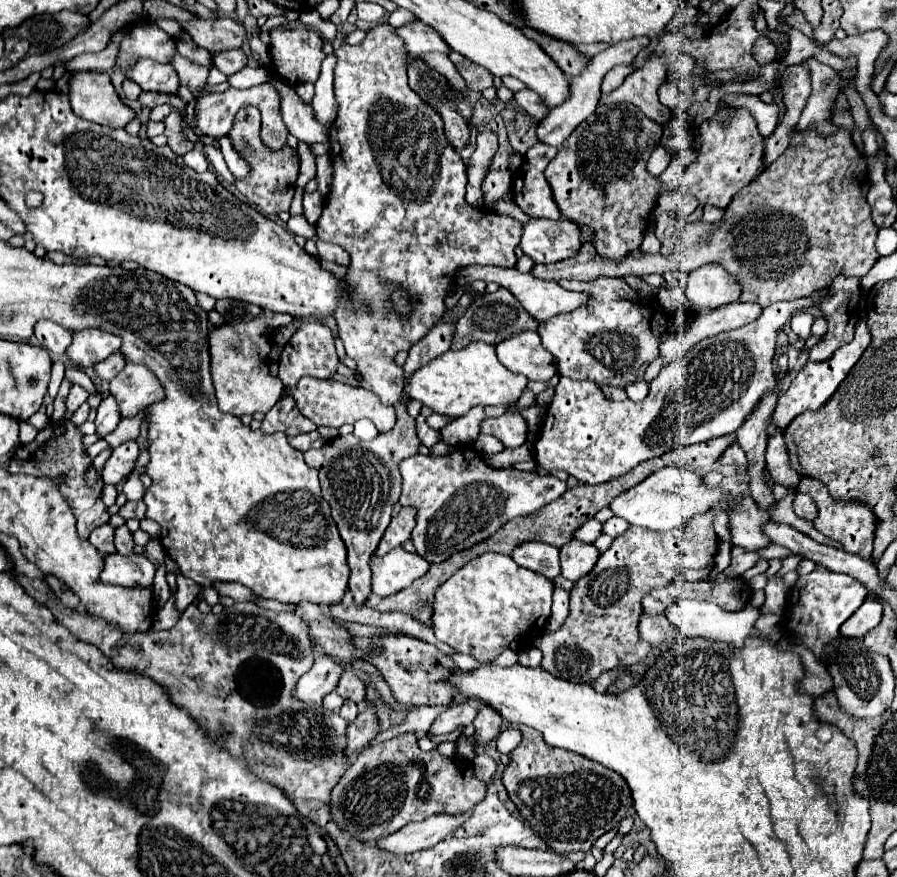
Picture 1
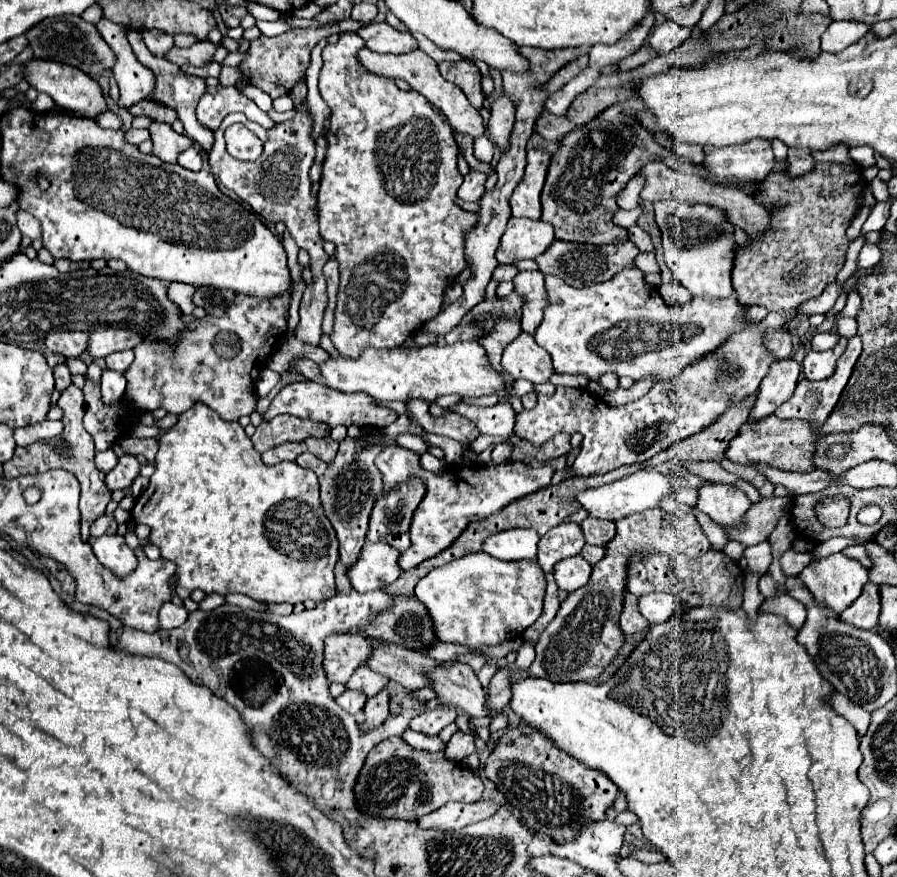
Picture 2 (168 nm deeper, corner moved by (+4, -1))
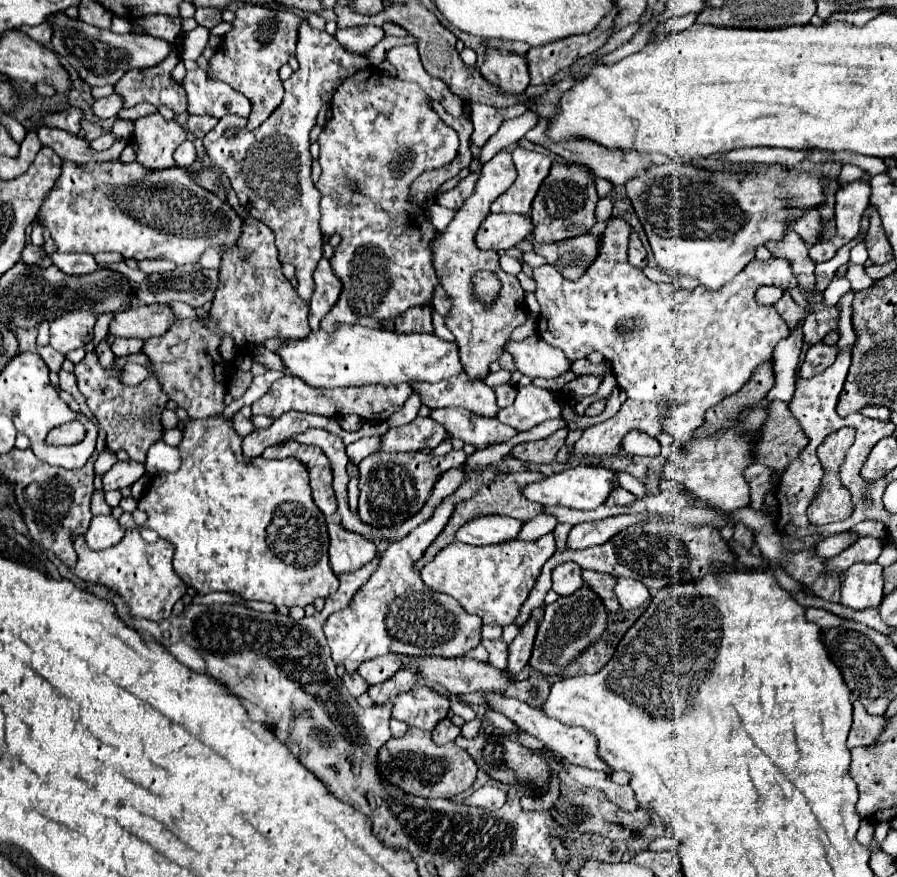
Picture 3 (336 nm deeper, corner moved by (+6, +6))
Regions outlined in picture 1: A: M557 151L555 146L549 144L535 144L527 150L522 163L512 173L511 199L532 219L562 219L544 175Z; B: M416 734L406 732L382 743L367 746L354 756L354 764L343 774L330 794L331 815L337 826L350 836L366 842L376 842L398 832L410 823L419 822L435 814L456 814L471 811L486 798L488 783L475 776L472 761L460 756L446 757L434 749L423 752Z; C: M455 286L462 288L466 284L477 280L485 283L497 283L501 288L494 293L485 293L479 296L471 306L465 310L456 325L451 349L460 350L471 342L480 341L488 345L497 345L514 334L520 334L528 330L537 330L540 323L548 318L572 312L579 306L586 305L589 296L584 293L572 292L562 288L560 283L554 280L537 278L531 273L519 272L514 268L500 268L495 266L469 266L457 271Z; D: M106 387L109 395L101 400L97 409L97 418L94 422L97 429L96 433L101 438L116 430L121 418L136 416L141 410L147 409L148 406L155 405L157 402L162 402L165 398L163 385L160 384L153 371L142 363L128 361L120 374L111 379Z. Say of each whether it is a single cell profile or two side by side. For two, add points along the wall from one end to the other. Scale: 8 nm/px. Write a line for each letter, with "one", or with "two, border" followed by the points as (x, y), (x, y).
A: one
B: one
C: two, border (501, 287), (508, 289), (520, 305), (539, 323)
D: two, border (109, 392), (115, 399), (122, 417)

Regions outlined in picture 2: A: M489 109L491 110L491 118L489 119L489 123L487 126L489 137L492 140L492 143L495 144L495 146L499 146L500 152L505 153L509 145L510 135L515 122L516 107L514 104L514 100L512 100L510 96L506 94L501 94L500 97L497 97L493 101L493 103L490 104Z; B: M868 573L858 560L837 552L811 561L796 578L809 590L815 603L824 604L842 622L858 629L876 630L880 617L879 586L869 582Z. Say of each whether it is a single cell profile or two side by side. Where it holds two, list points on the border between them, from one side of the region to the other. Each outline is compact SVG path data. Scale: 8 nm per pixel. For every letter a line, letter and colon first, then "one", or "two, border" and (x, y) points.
A: one
B: two, border (868, 581), (862, 587), (857, 598), (840, 615)

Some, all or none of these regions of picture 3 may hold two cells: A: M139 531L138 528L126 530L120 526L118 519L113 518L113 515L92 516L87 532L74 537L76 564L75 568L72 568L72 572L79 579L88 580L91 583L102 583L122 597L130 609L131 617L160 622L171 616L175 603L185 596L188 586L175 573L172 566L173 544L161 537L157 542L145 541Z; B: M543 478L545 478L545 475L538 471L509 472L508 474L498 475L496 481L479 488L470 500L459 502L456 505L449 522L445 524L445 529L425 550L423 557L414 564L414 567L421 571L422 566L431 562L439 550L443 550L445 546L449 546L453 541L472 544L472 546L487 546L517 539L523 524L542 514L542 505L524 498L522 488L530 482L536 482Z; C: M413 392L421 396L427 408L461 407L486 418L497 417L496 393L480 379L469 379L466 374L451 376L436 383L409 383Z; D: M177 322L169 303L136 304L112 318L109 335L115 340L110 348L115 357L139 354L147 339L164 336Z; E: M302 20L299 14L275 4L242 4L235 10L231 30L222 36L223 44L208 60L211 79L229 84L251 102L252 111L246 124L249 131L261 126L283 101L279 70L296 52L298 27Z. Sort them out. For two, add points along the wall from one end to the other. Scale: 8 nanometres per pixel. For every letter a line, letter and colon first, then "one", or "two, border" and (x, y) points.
A: two, border (126, 530), (115, 545), (99, 550), (91, 549), (86, 544), (84, 535)
B: two, border (524, 522), (502, 513), (477, 515), (469, 519), (454, 534), (456, 540)
C: one
D: two, border (115, 338), (136, 337), (144, 341)
E: one

